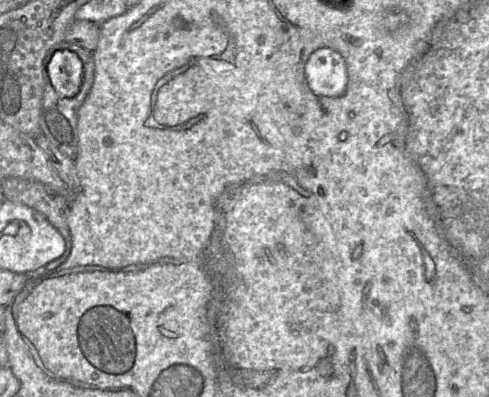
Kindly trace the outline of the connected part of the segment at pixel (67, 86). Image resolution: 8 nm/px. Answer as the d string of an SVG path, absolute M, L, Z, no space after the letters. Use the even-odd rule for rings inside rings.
M57 50L51 57L46 71L56 93L71 98L77 95L83 80L83 63L70 50Z

